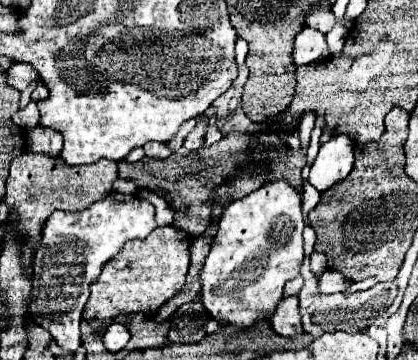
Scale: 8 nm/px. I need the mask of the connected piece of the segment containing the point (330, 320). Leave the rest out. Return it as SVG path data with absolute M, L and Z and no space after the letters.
M305 261L301 267L301 277L305 279L303 289L299 291L299 307L301 307L301 319L303 319L303 329L305 333L313 335L315 339L327 331L365 331L377 317L381 317L397 297L397 285L395 283L377 283L373 289L367 291L357 291L351 295L331 295L331 297L319 297L317 291L317 277L311 273L309 263Z

